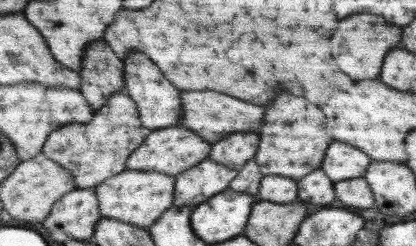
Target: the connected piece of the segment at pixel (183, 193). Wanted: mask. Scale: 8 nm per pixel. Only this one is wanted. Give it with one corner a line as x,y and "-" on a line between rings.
207,158
205,164
197,164
197,168
176,176
175,206
199,207
212,196
228,190
236,174
237,170

